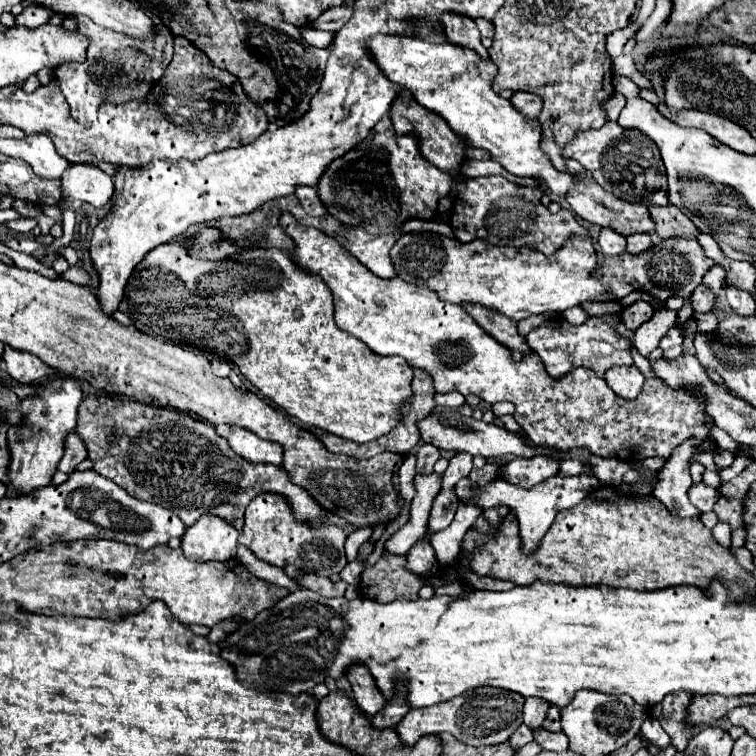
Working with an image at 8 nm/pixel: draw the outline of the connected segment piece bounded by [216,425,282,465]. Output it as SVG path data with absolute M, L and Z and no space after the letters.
M218 425L216 427L218 435L222 435L230 447L244 459L252 463L272 463L280 465L282 463L282 445L274 441L260 439L252 431L244 427L232 427L232 425Z

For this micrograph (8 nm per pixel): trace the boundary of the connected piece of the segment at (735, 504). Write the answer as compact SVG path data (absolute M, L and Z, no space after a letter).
M726 497L720 498L714 505L714 513L718 515L718 519L720 519L722 523L728 523L732 529L742 527L742 521L740 521L742 509L744 509L742 500L729 499Z

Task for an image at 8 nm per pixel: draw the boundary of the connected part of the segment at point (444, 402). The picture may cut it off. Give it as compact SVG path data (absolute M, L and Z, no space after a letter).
M452 391L452 393L446 393L446 395L434 395L434 401L438 403L438 405L442 405L442 407L460 407L462 403L464 403L464 395L462 393L456 393L456 391Z

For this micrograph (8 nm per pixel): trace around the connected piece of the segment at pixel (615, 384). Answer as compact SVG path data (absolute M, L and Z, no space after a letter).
M636 365L630 367L616 367L608 371L608 377L604 377L606 383L610 385L610 389L622 397L622 399L636 399L642 393L642 385L644 385L644 375L638 371Z

